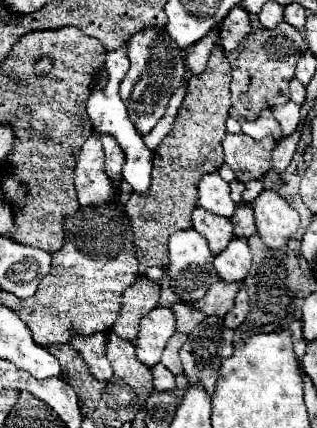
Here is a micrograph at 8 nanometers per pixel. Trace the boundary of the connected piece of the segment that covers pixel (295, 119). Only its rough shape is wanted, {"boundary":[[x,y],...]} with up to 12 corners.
{"boundary":[[293,102],[275,106],[273,116],[281,124],[283,136],[295,132],[299,106]]}

